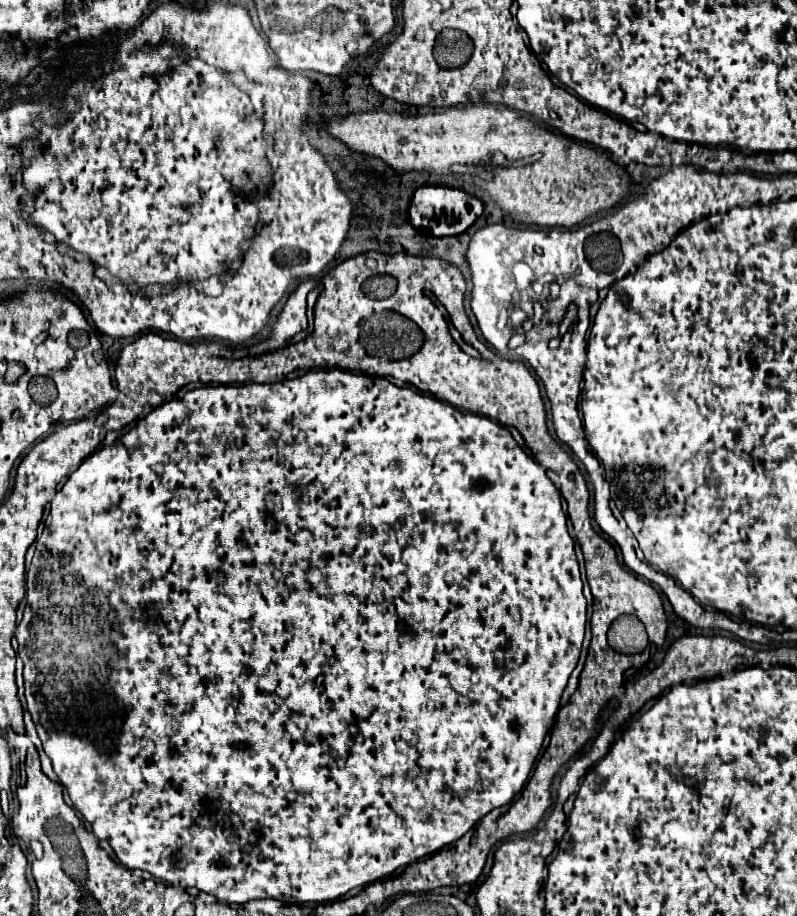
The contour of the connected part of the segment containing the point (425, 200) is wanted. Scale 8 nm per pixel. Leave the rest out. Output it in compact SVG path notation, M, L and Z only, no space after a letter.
M421 186L415 190L415 196L413 196L413 202L409 208L409 218L417 230L431 232L433 236L457 236L457 234L465 232L483 214L483 208L485 206L477 196L467 194L459 188Z

